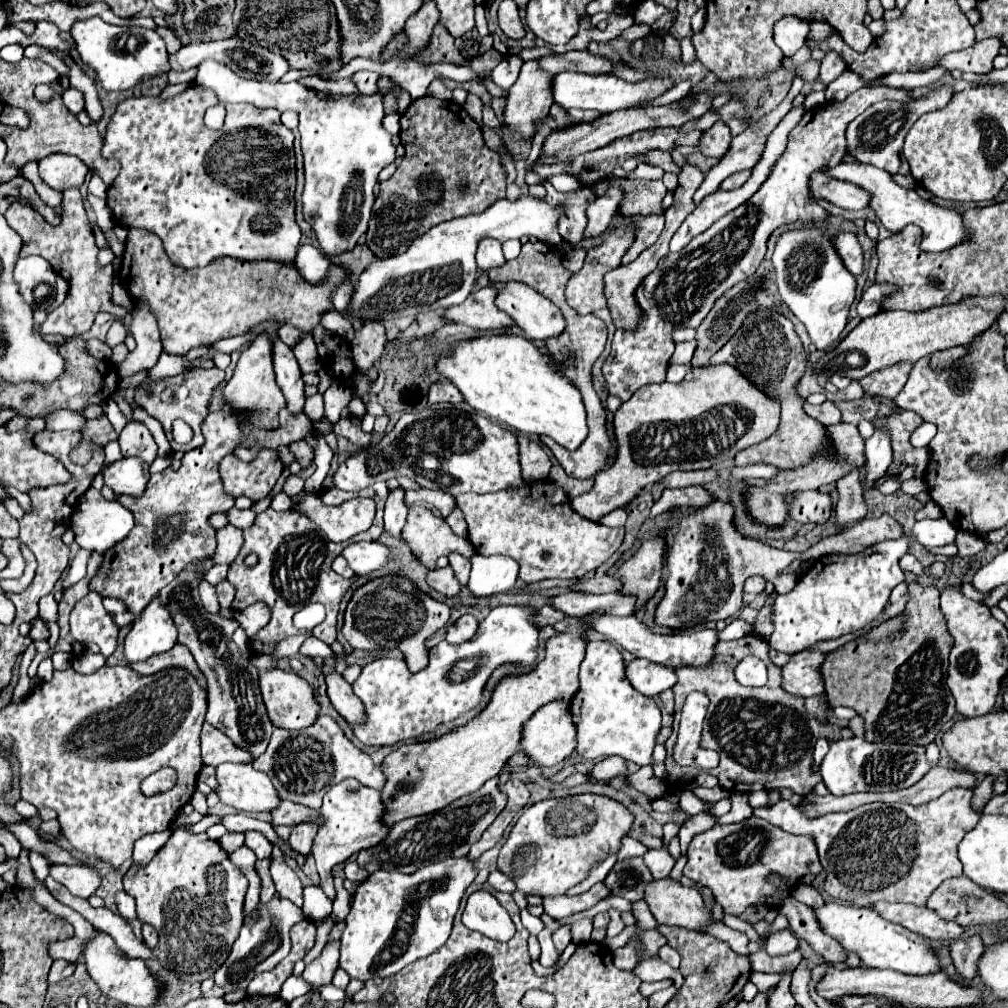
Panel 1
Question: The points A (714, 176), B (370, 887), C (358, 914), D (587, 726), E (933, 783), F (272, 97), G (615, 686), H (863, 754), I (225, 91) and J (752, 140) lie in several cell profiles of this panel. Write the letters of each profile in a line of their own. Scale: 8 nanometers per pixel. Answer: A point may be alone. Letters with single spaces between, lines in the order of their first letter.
A J
B C
D G
E
F I
H

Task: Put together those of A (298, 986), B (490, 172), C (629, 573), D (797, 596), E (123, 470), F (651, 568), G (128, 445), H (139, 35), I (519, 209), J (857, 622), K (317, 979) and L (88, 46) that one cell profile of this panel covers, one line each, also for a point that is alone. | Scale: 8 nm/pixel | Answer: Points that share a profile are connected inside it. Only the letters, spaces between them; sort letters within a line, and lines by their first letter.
A
B
C F
D J
E
G
H L
I
K

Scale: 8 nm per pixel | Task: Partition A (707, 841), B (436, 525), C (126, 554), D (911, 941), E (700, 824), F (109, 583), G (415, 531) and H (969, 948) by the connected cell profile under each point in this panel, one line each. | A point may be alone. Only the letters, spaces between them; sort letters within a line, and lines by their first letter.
A
B G
C F
D
E
H

